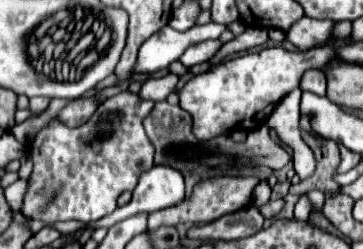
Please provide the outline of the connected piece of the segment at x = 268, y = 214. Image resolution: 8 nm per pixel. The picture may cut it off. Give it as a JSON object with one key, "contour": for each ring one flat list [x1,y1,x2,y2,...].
{"contour":[[282,198,277,200,270,199,259,210,264,218,273,218,280,212,280,208,283,208,284,204,285,201]]}

